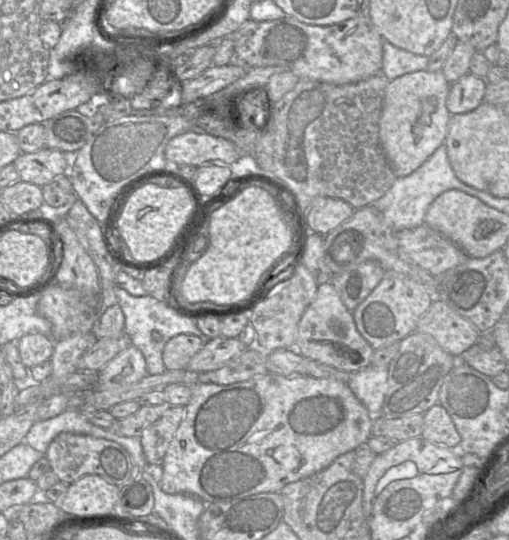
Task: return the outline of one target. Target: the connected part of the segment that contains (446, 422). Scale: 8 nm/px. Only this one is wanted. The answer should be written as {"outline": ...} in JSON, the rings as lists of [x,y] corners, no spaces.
{"outline":[[[439,403],[423,414],[421,436],[426,440],[450,448],[458,448],[461,437],[447,410]]]}

